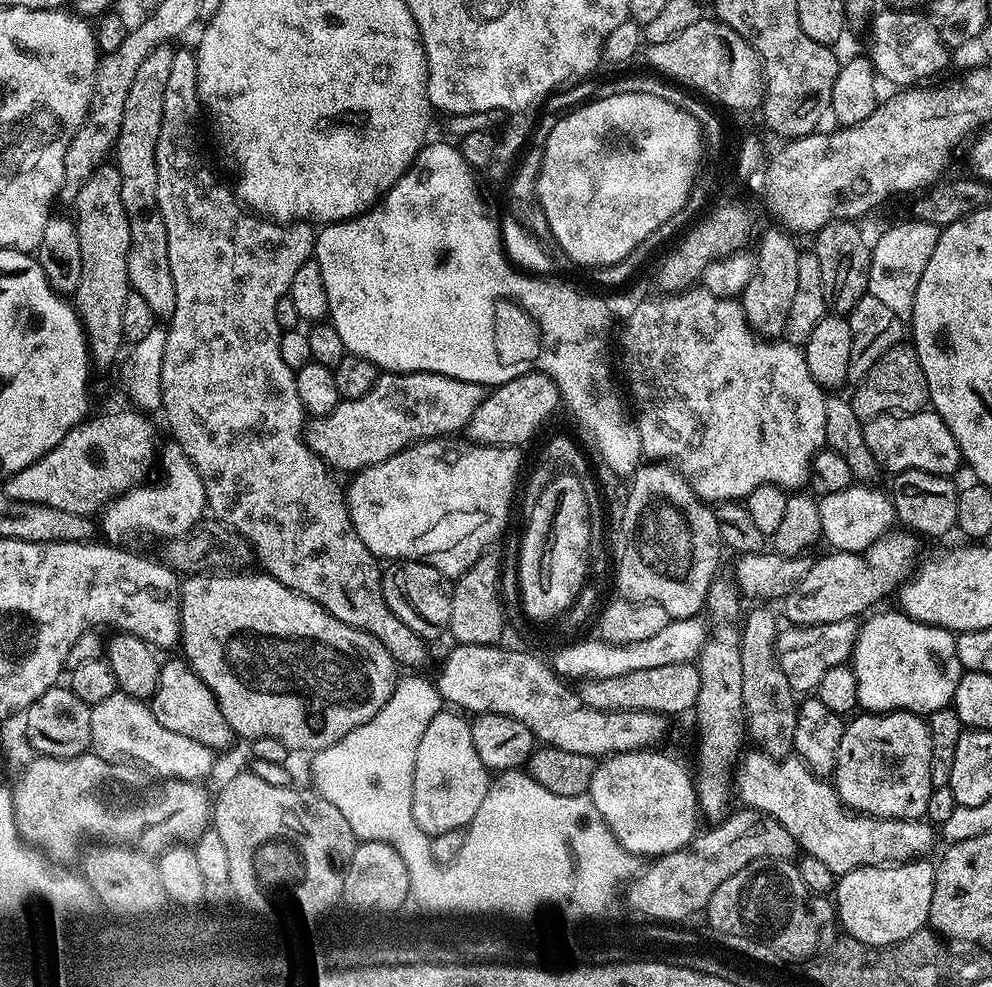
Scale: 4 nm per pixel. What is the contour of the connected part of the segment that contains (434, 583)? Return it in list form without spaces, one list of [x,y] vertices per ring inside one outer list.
[[[398,560],[389,563],[382,572],[382,590],[386,598],[386,606],[410,630],[420,636],[445,635],[450,622],[450,606],[452,605],[452,588],[449,581],[435,568],[425,564],[423,560]]]

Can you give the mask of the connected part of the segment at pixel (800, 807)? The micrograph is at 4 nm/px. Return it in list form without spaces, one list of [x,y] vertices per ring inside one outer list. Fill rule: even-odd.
[[[759,750],[749,751],[739,763],[735,789],[743,803],[770,814],[796,839],[799,849],[818,858],[837,874],[859,868],[911,864],[927,857],[936,844],[937,829],[927,819],[895,820],[865,816],[846,808],[835,787],[818,777],[799,758],[775,760]]]

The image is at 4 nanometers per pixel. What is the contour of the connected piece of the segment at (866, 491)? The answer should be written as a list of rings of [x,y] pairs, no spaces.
[[[853,486],[846,490],[838,490],[838,494],[826,494],[816,500],[818,506],[818,522],[822,522],[820,531],[823,543],[829,549],[838,552],[862,552],[870,547],[879,536],[884,536],[897,523],[896,507],[892,504],[892,497],[887,491],[879,492],[876,486]]]

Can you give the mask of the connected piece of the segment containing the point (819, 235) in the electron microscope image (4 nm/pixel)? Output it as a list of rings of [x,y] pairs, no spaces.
[[[833,220],[815,233],[812,251],[822,271],[823,294],[835,315],[846,316],[867,295],[871,247],[853,221]]]

